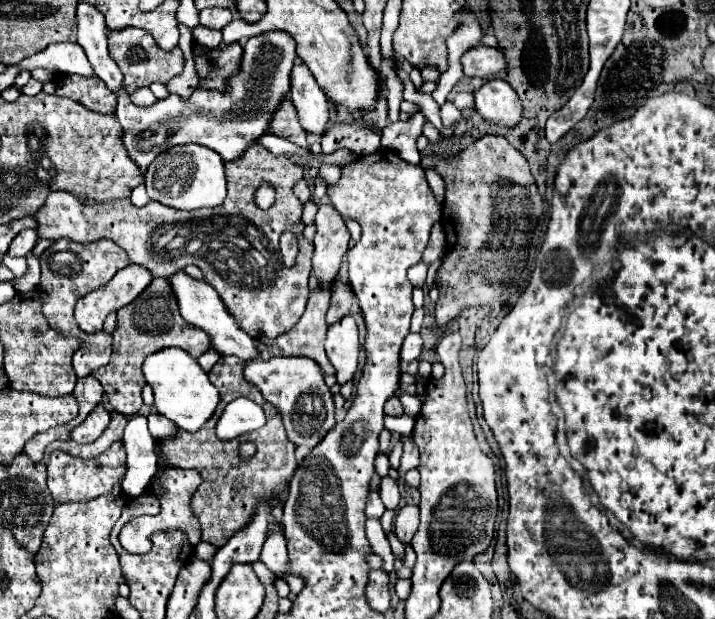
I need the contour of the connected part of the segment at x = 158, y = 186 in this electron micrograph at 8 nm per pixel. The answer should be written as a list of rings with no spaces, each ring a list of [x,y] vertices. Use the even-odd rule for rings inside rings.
[[[183,144],[161,152],[145,172],[145,188],[149,190],[151,200],[157,200],[165,206],[177,210],[195,210],[195,208],[213,208],[223,204],[227,194],[225,180],[225,162],[223,158],[199,144]]]

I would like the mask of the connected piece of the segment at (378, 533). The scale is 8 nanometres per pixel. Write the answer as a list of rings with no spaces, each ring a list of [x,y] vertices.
[[[367,520],[367,540],[371,544],[371,550],[373,554],[377,554],[381,560],[383,560],[383,566],[381,570],[385,574],[391,574],[393,572],[393,554],[391,554],[391,546],[389,546],[389,540],[379,524],[379,520]]]

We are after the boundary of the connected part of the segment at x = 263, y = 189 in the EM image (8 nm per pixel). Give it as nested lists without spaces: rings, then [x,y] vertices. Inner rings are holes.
[[[261,184],[255,192],[255,204],[261,208],[261,210],[267,210],[271,208],[275,202],[275,190],[271,184]]]

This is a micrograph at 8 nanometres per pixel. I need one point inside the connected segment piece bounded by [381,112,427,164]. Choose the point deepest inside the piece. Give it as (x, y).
(400, 137)

